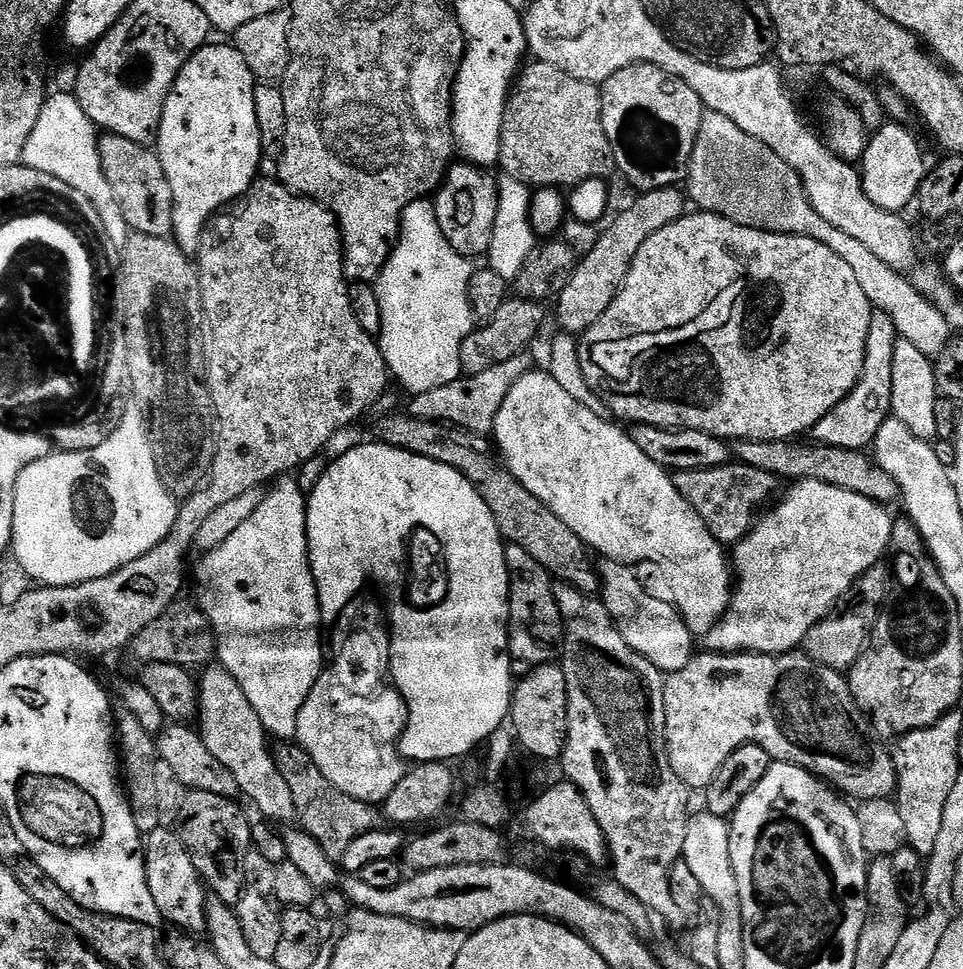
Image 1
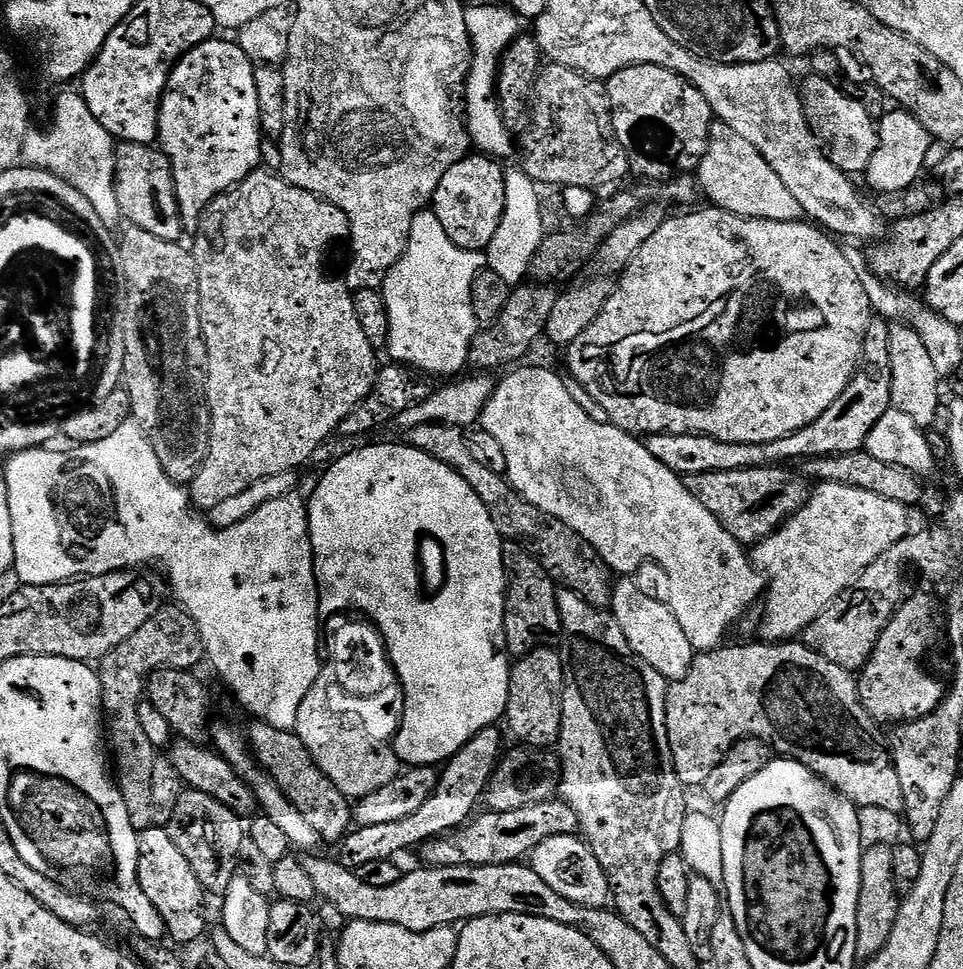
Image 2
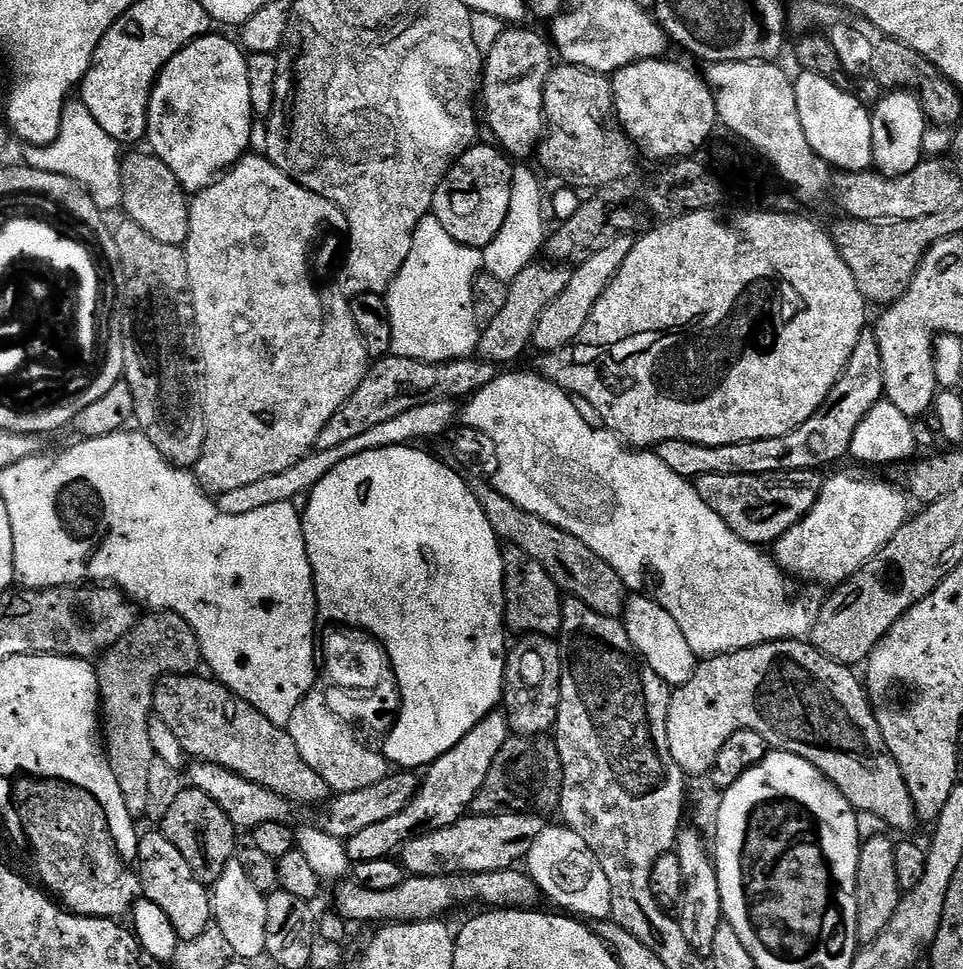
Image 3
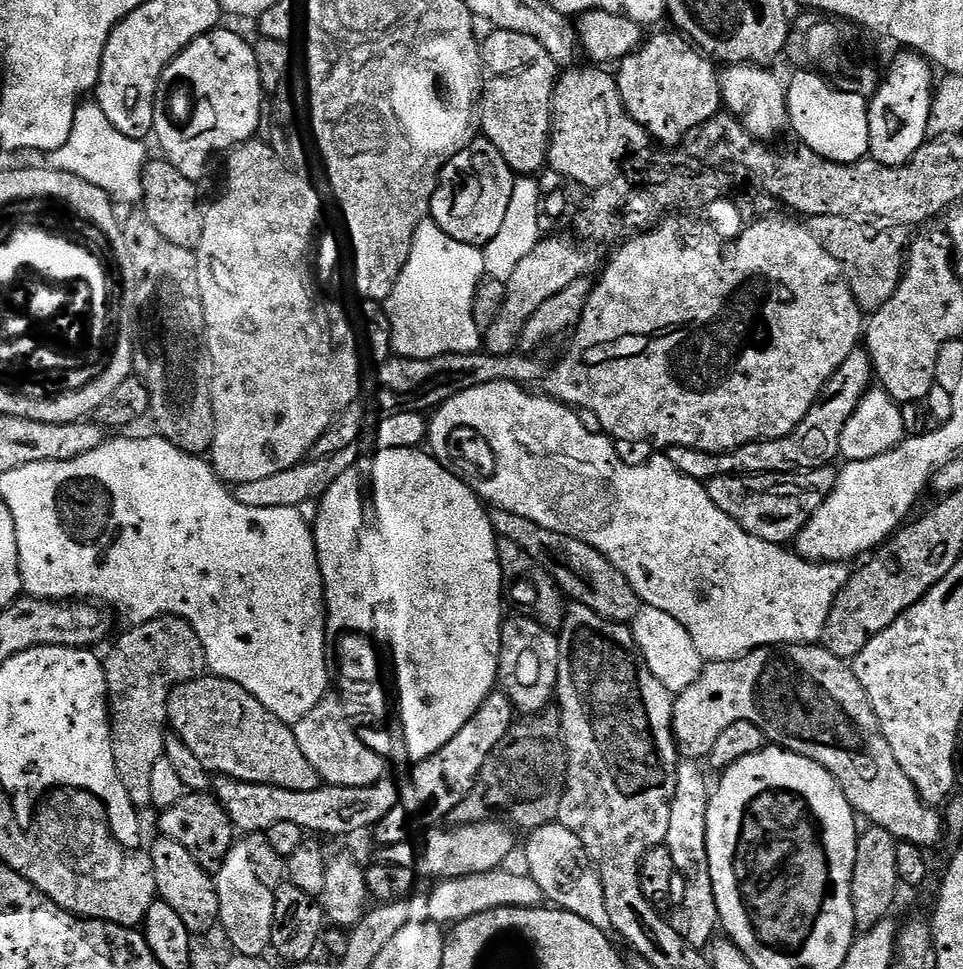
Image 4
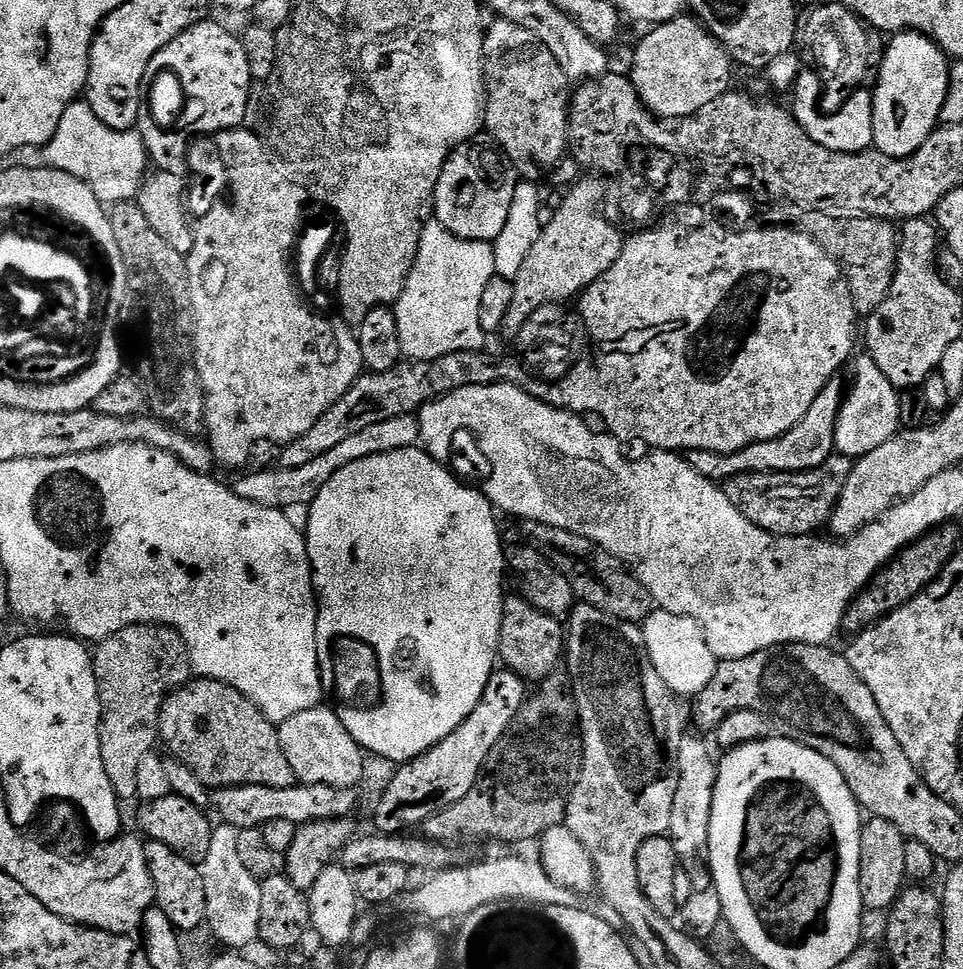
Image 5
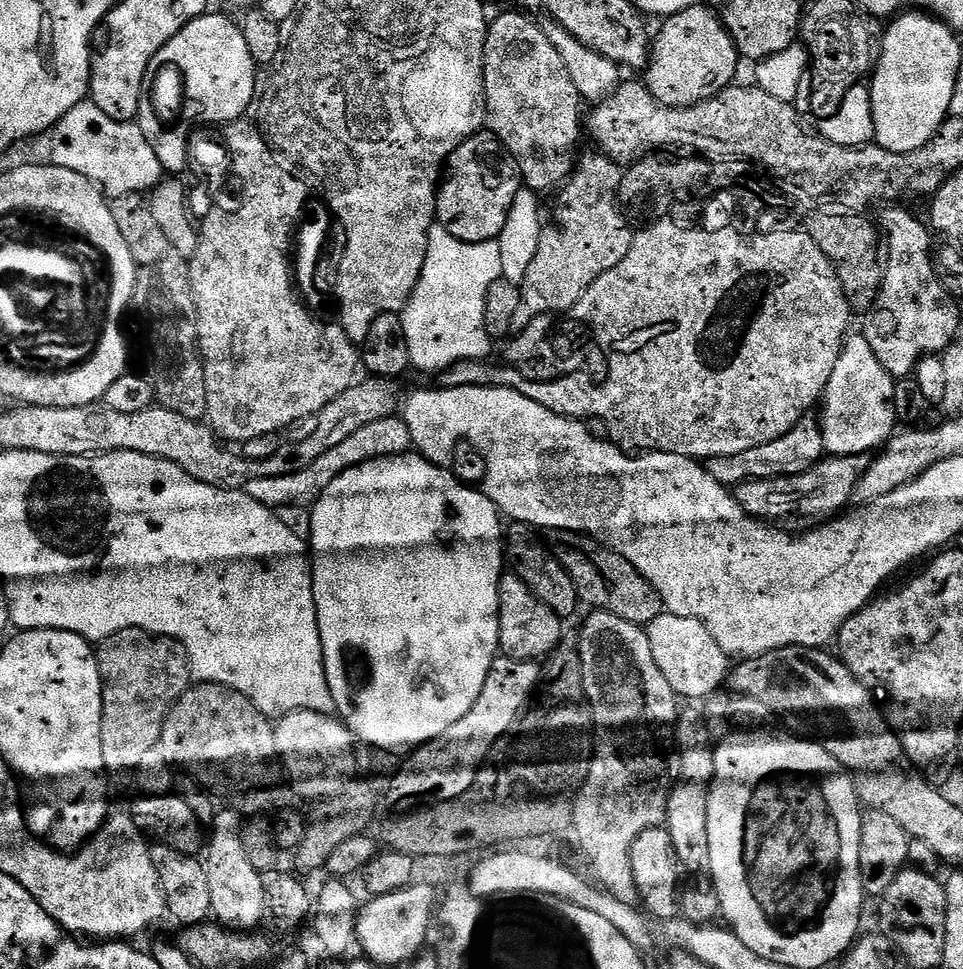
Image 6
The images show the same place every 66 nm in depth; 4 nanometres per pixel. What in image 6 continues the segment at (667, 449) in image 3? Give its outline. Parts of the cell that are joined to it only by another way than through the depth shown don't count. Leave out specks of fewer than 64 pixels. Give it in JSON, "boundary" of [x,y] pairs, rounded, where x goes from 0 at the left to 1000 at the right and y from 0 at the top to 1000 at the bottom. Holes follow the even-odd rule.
{"boundary":[[[840,427],[833,430],[812,452],[804,452],[804,456],[791,456],[791,460],[783,460],[783,464],[771,464],[771,469],[741,473],[734,476],[733,482],[741,497],[760,506],[765,499],[773,499],[776,495],[799,495],[842,487],[846,479],[850,479],[857,471],[854,444],[848,430]]]}

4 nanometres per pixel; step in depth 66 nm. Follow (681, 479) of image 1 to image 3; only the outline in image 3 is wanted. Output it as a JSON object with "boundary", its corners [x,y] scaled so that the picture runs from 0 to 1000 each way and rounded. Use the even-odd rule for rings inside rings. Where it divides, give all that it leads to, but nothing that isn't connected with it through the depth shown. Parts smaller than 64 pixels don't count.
{"boundary":[[[850,486],[809,487],[790,491],[733,489],[722,492],[721,498],[729,518],[775,559],[786,563],[802,563],[849,518],[857,492]]]}

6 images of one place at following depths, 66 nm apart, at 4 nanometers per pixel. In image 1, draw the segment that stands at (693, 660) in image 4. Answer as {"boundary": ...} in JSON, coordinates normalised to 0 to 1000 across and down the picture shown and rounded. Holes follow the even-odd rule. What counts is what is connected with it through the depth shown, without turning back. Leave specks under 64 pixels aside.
{"boundary":[[[627,578],[621,586],[623,598],[622,618],[627,628],[639,642],[642,654],[650,658],[650,663],[667,679],[671,679],[687,695],[703,693],[717,683],[721,676],[719,651],[706,636],[706,631],[701,622],[693,623],[681,615],[676,615],[669,608],[667,600],[660,595],[659,585],[644,582],[641,578]]]}

